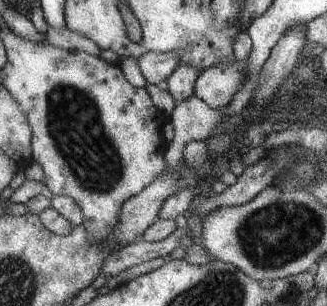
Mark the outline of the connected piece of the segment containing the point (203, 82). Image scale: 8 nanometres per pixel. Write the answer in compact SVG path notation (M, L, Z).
M233 55L231 59L231 62L220 62L200 70L195 79L192 94L212 110L224 108L249 80L240 69L244 60L236 61Z

